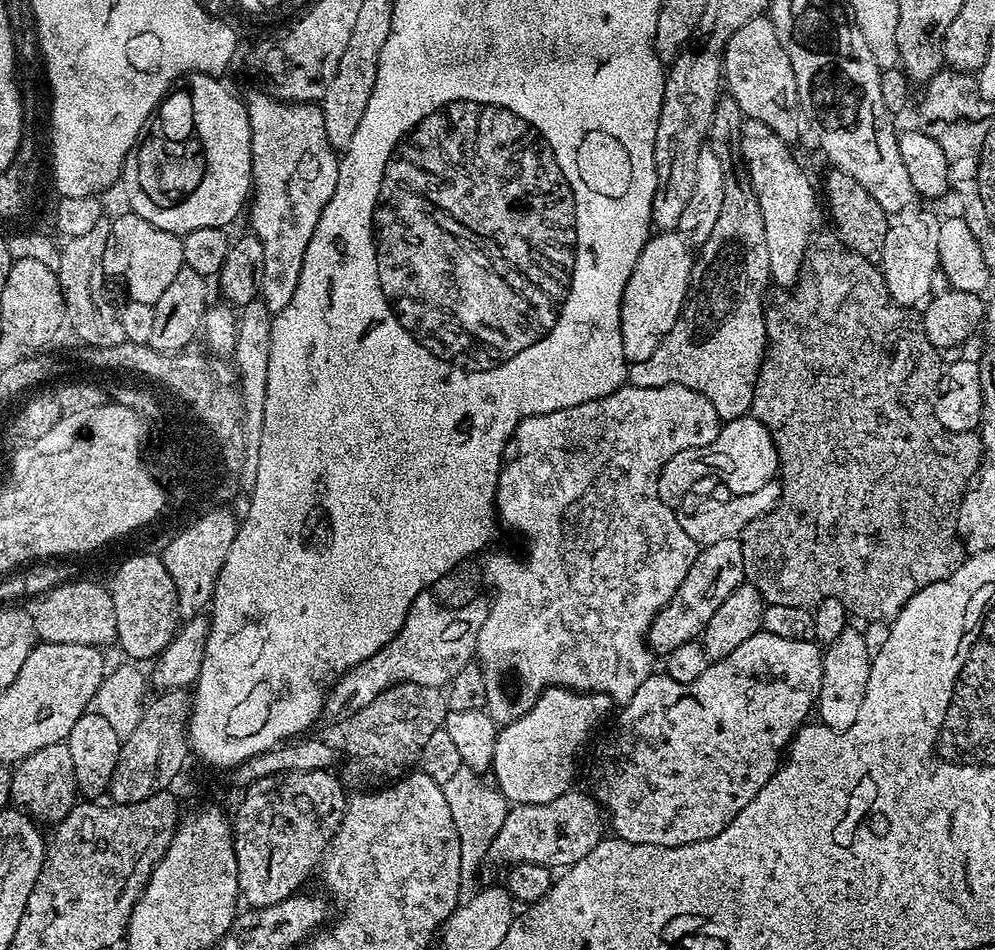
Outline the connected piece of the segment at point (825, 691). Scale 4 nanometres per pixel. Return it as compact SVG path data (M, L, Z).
M849 626L823 649L823 653L818 720L835 732L845 732L847 728L854 726L854 722L858 722L858 710L862 710L862 702L866 698L866 682L872 669L870 648L868 652L868 644L864 641L863 634L855 626Z

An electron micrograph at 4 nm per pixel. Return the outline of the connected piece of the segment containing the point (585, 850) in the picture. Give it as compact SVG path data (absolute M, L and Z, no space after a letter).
M569 790L546 803L515 803L509 809L498 834L492 841L489 841L487 859L504 864L503 866L521 863L538 864L553 870L562 870L573 865L574 862L581 861L604 838L602 830L606 828L606 820L603 807L593 795L576 791Z

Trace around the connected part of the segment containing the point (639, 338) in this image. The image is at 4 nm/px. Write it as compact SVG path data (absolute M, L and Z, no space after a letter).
M660 232L645 242L636 268L626 282L620 303L625 361L633 364L646 362L646 358L658 350L662 338L670 334L684 308L684 301L690 295L693 265L693 249L676 232Z

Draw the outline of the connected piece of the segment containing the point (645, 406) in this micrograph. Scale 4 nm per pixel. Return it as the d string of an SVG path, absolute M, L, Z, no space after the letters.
M625 383L618 390L614 390L610 395L603 396L597 400L590 402L582 402L578 406L570 406L562 410L554 410L550 414L538 414L531 416L525 420L521 420L520 425L516 428L514 439L517 442L517 453L501 467L500 477L498 478L498 486L496 487L496 511L499 519L504 520L516 532L521 532L528 539L528 557L525 560L519 560L516 556L507 556L504 552L496 552L488 561L483 561L484 583L490 589L492 587L492 596L490 595L490 603L488 605L488 613L486 614L486 622L482 622L482 630L478 634L478 642L476 643L475 659L480 665L482 676L486 678L486 711L497 725L503 726L514 722L516 719L522 718L530 709L538 702L538 698L548 688L567 688L575 692L601 692L608 695L617 705L623 706L628 703L630 698L634 698L634 690L638 690L638 686L642 686L642 682L646 682L648 676L653 675L652 659L654 653L648 647L647 635L650 626L654 622L654 618L660 611L670 602L670 598L674 598L674 594L678 590L678 586L682 586L682 578L686 578L686 574L690 571L690 566L694 566L694 558L700 553L701 545L694 542L694 538L690 538L690 534L686 534L686 530L682 530L682 522L678 522L673 505L662 502L662 498L658 494L658 478L660 472L666 466L666 462L670 462L670 458L674 458L674 454L678 454L682 450L690 450L691 448L705 448L710 442L714 442L714 438L719 434L722 427L720 416L714 410L714 406L702 394L698 394L692 388L687 388L681 384L667 384L666 386L658 386L657 388L643 388L642 386L634 386Z

